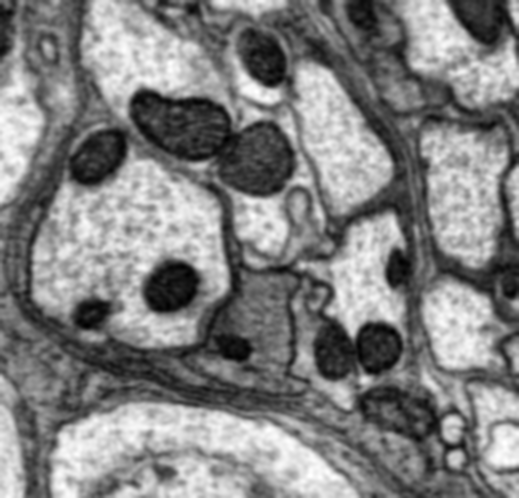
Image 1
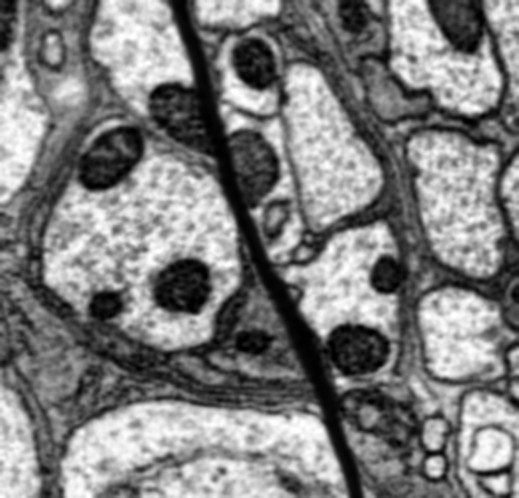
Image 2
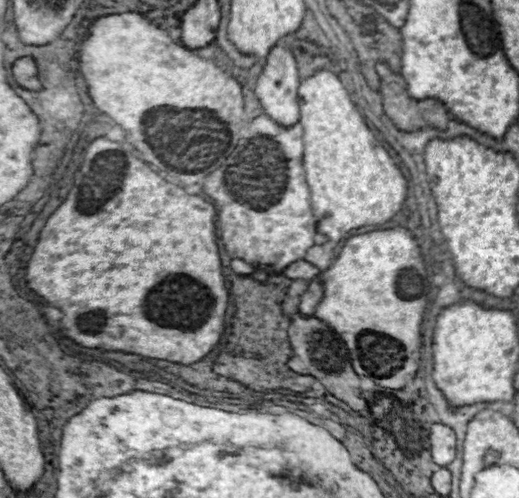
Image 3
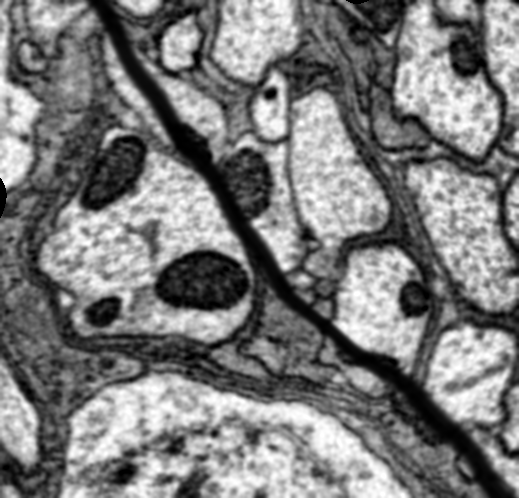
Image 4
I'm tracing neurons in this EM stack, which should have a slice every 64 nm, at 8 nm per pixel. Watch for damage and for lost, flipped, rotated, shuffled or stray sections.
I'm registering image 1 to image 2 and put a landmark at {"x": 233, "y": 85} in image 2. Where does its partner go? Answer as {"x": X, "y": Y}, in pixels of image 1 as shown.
{"x": 248, "y": 82}

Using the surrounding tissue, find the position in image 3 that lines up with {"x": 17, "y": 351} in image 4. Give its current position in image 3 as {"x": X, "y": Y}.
{"x": 13, "y": 358}

